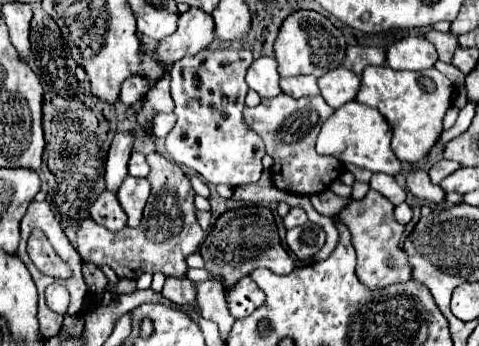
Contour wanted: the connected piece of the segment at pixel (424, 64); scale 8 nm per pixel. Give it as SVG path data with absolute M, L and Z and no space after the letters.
M419 35L399 39L387 49L387 65L391 69L423 71L433 67L435 61L437 61L435 47L425 37Z

